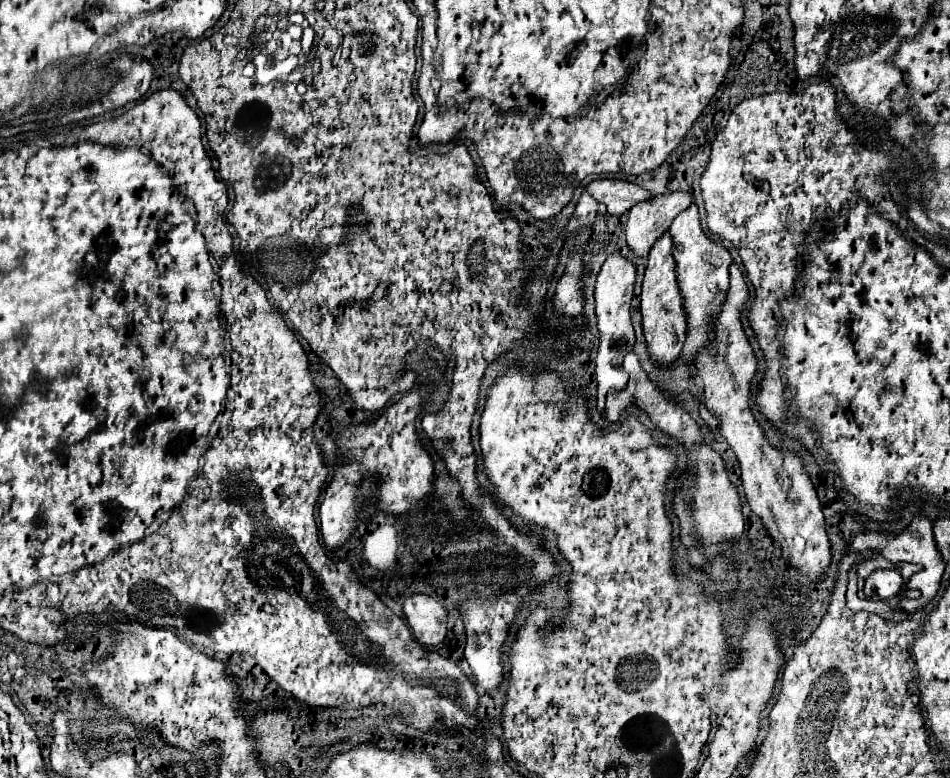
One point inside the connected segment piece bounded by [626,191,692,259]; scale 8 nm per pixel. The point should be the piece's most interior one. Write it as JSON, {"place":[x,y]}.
{"place":[647,222]}

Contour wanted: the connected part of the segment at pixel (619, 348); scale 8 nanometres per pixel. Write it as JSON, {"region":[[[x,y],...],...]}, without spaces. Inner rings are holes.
{"region":[[[620,253],[610,255],[596,279],[594,299],[596,299],[596,317],[598,317],[598,331],[600,331],[600,347],[596,357],[596,383],[598,383],[598,413],[604,417],[604,395],[610,389],[622,391],[628,383],[628,373],[622,369],[624,355],[630,353],[636,345],[634,327],[630,319],[630,301],[632,301],[632,289],[636,279],[636,267],[628,259],[624,259]]]}

